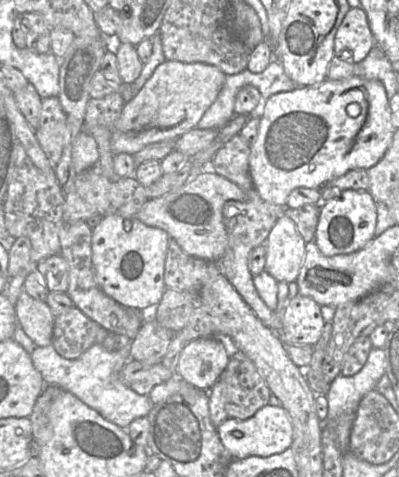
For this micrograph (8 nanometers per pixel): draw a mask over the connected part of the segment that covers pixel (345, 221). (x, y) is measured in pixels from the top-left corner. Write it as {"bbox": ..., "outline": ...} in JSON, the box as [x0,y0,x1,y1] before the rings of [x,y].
{"bbox":[313,190,376,256],"outline":[[[345,190],[341,196],[321,203],[313,242],[325,256],[349,254],[364,248],[374,237],[376,200],[367,190]]]}

